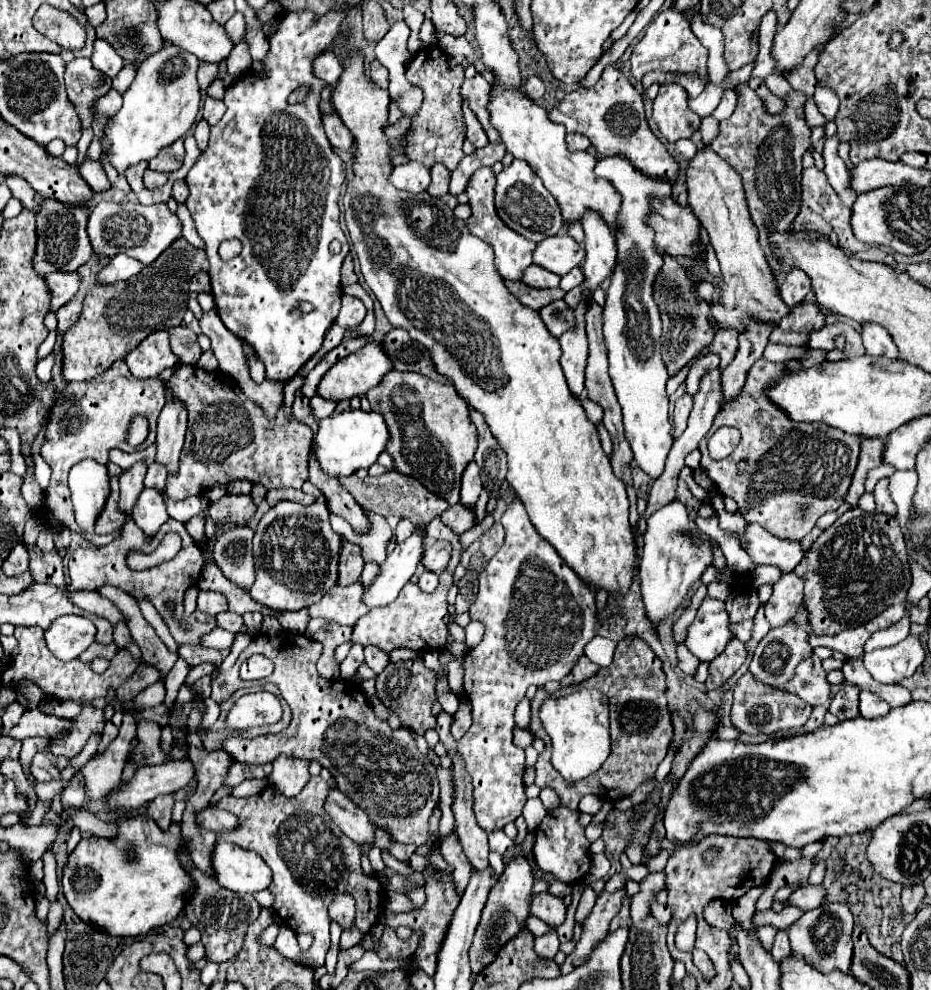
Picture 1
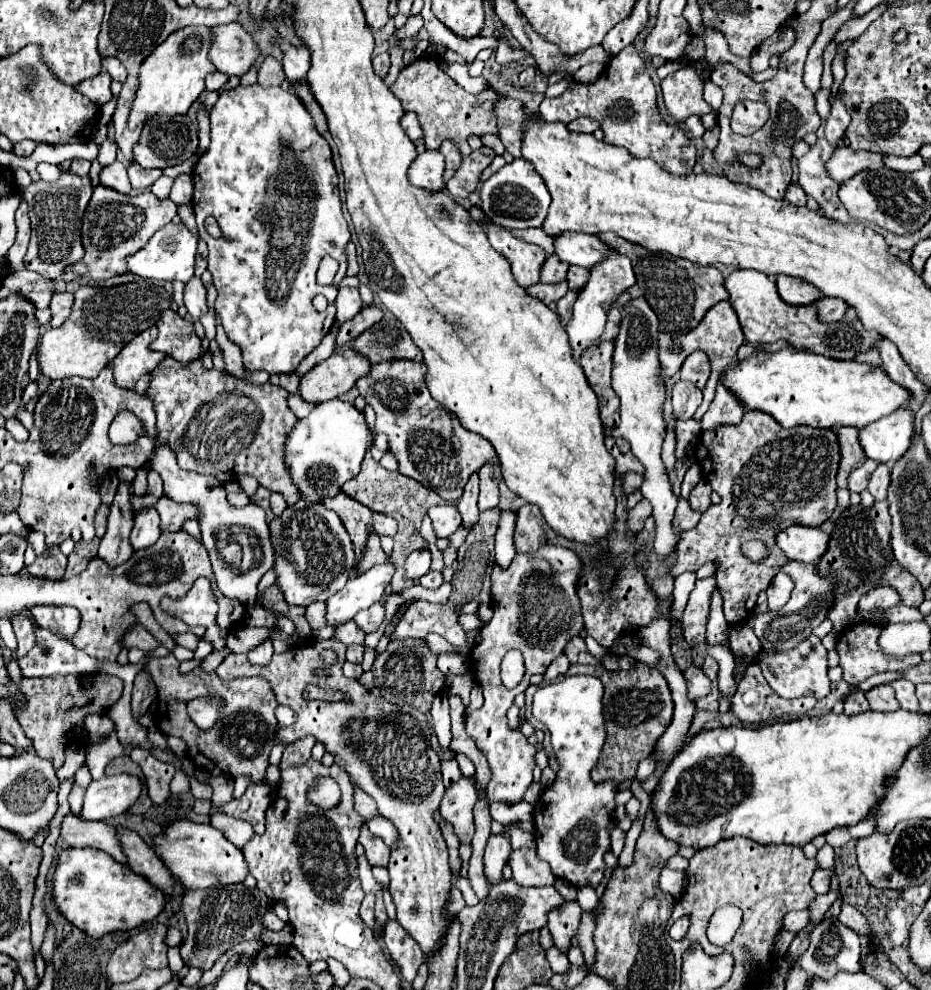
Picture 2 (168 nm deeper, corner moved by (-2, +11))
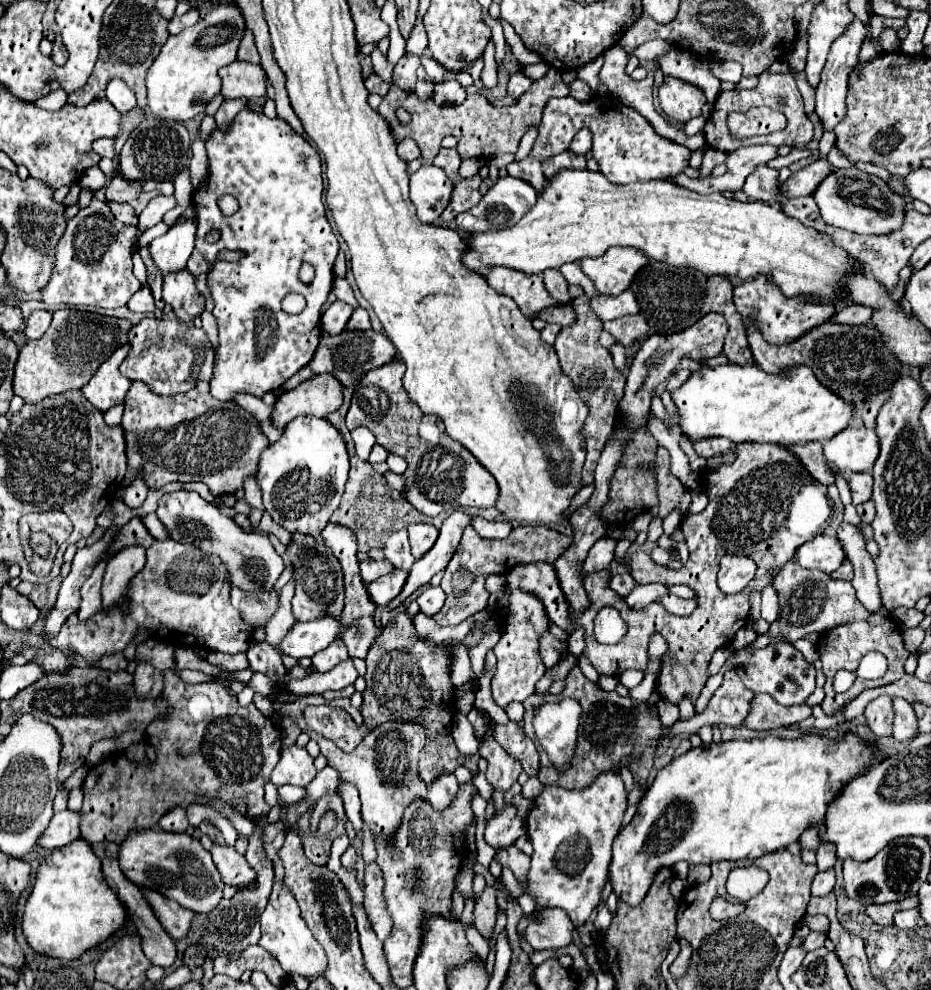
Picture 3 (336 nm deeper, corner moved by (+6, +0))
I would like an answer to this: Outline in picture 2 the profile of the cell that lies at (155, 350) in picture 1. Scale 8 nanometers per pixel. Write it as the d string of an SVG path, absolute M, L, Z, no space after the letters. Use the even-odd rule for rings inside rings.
M150 327L148 331L136 335L136 339L132 339L132 343L128 343L120 351L120 355L116 355L112 363L114 363L114 379L120 387L132 389L144 373L152 371L166 357L162 351L150 349L152 339L156 339L156 327Z

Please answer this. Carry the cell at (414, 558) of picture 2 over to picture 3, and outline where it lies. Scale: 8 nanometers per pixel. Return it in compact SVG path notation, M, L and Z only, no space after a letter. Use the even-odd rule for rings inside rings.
M392 570L390 574L378 578L372 584L366 584L368 594L372 594L372 602L376 602L376 606L386 606L388 602L392 602L392 598L398 596L398 592L404 586L406 580L406 572L402 570Z

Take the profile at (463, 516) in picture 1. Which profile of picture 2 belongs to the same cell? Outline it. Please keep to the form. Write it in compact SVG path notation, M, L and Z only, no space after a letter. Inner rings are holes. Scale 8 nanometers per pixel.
M436 505L428 511L438 537L450 537L460 527L460 513L454 505Z

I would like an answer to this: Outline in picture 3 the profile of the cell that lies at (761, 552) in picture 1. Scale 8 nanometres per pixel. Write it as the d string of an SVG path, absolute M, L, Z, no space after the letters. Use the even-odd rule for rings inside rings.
M820 534L812 542L806 542L804 546L798 548L794 560L800 562L804 568L818 568L826 574L832 574L838 570L838 566L844 562L846 554L838 542L838 538Z

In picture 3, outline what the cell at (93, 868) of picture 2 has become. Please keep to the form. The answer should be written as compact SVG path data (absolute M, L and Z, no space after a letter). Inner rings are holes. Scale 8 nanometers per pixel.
M64 810L52 816L36 844L42 850L54 852L46 854L36 870L36 880L24 906L22 934L28 946L42 956L76 960L86 950L102 944L126 922L126 910L106 884L98 856L92 852L90 844L78 836L80 812Z

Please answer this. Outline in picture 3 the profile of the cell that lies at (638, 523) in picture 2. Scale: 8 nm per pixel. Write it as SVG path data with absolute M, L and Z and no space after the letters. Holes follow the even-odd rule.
M600 538L590 548L590 552L588 552L586 560L584 560L580 578L584 578L586 574L592 574L592 572L598 572L598 570L608 568L608 564L614 560L614 546L616 546L616 540L614 538Z

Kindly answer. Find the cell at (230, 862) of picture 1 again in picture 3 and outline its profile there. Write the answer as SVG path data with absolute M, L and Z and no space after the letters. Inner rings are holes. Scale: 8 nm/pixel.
M160 828L132 830L132 834L128 834L128 838L118 848L118 862L122 874L132 884L156 890L162 896L198 914L212 912L222 900L224 882L216 872L210 852L206 852L202 844L192 836L188 836L186 832L174 834L174 832L164 832Z

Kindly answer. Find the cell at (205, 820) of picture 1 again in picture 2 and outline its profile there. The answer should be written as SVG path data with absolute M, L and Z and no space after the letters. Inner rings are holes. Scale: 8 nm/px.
M222 811L210 815L210 825L216 827L218 831L222 831L224 837L230 839L238 847L242 847L254 835L250 823L246 823L242 819L236 819L236 817L230 817L230 815L222 813Z

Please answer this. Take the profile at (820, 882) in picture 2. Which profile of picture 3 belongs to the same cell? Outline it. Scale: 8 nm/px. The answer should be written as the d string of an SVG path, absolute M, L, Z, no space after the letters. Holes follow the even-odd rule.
M828 868L824 872L818 872L814 876L814 882L812 882L812 894L814 896L826 896L826 894L830 894L832 888L834 888L834 882L836 882L834 868Z

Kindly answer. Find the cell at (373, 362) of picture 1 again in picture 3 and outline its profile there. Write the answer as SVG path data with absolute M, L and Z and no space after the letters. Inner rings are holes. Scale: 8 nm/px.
M330 374L312 376L294 390L278 396L272 410L272 424L276 424L276 428L284 428L296 416L324 418L326 414L338 410L340 404L342 384Z

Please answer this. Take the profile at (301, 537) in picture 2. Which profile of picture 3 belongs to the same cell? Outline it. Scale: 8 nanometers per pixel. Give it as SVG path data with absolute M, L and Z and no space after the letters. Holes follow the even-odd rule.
M292 534L292 544L286 548L288 560L294 566L294 578L296 578L296 594L292 600L292 610L296 622L308 622L322 618L324 614L340 616L344 608L344 586L342 586L342 572L340 562L328 550L322 538L312 538L306 534Z

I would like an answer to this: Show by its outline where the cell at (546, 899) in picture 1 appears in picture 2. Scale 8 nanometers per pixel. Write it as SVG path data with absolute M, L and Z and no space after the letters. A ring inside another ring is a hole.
M534 849L512 851L508 863L512 867L512 877L518 881L518 885L552 885L556 881L548 863L538 859Z

